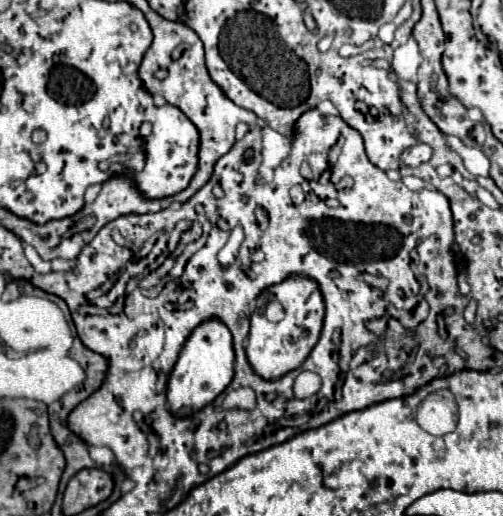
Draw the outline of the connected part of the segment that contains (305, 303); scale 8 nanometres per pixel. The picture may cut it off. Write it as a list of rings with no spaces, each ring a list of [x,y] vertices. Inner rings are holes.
[[[290,276],[284,282],[270,286],[266,290],[266,296],[276,298],[282,304],[286,316],[280,322],[270,322],[262,314],[262,306],[252,314],[250,334],[246,342],[246,358],[260,378],[276,380],[302,366],[306,356],[316,346],[324,320],[324,300],[320,296],[320,290],[316,288],[316,282],[308,280],[306,276]]]

